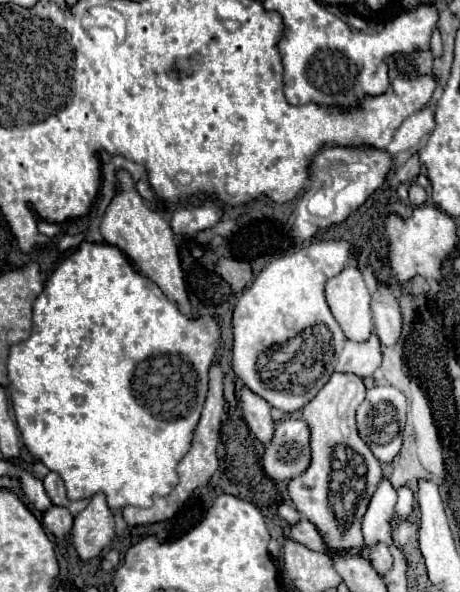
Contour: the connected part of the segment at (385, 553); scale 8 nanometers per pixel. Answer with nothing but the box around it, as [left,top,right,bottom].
[361,542,393,574]

